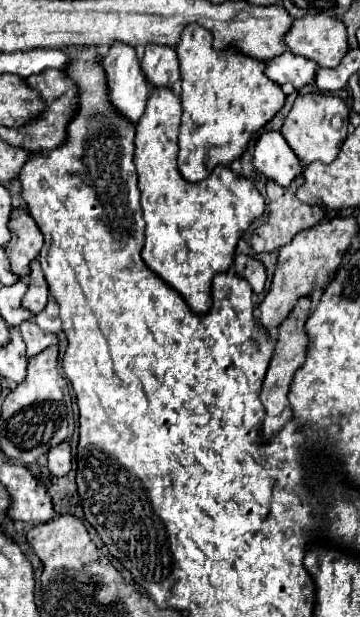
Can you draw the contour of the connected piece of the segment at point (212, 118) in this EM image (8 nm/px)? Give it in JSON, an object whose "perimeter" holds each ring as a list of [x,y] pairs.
{"perimeter":[[[189,24],[181,40],[177,42],[177,52],[173,46],[145,46],[145,56],[141,68],[153,86],[173,86],[179,78],[181,64],[181,126],[179,126],[179,172],[189,182],[203,180],[215,164],[231,164],[239,158],[259,128],[263,128],[285,104],[283,90],[265,78],[265,62],[245,56],[243,52],[229,48],[213,48],[209,30],[203,26]]]}

